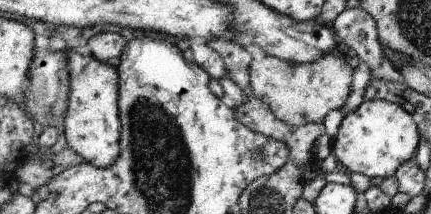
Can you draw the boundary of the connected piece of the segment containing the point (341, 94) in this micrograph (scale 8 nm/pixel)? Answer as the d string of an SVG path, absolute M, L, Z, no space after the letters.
M329 53L319 62L294 64L267 55L261 61L250 63L250 86L257 99L264 101L277 119L299 127L323 123L325 116L346 102L352 91L353 70L343 59Z

